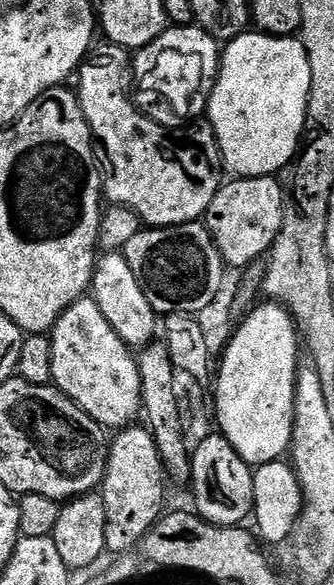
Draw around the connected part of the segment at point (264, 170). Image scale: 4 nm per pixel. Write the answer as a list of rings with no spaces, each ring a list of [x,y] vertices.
[[[244,31],[226,42],[219,62],[219,78],[207,101],[206,120],[215,132],[219,156],[224,170],[236,178],[279,175],[287,164],[296,160],[303,128],[309,124],[311,104],[309,55],[303,42],[294,36],[271,36],[260,31]]]

